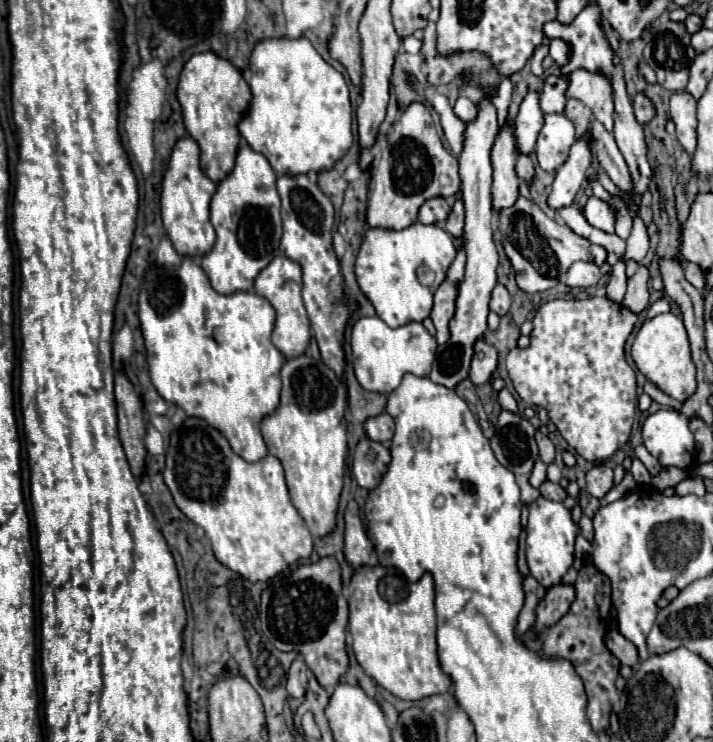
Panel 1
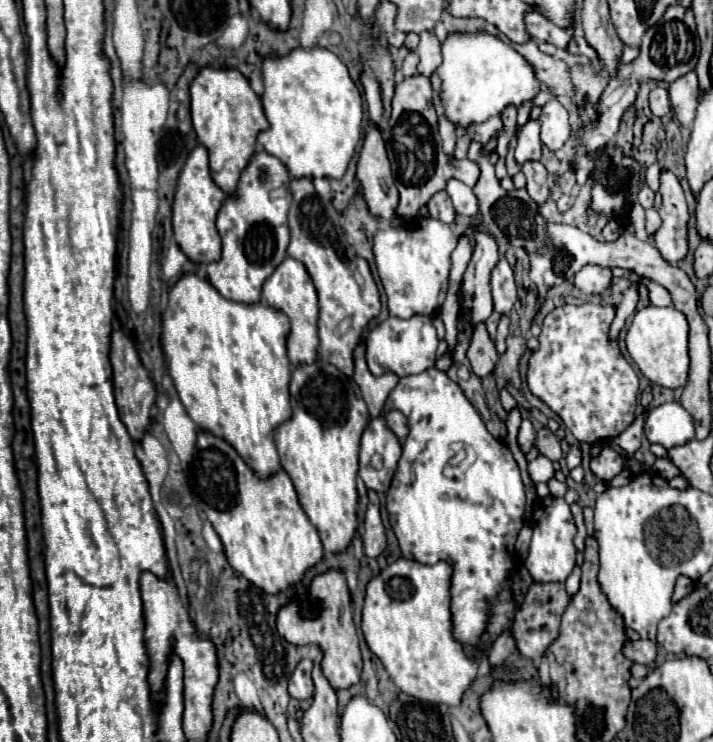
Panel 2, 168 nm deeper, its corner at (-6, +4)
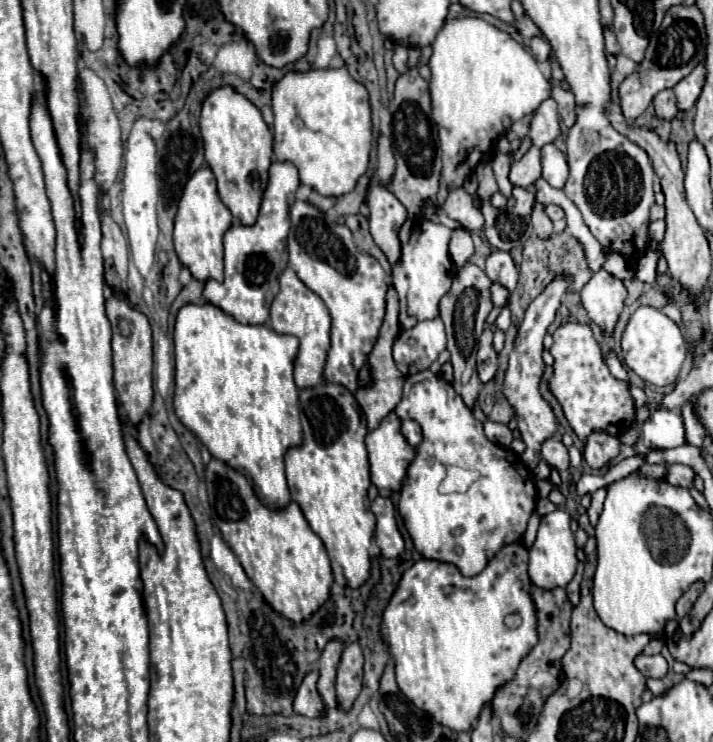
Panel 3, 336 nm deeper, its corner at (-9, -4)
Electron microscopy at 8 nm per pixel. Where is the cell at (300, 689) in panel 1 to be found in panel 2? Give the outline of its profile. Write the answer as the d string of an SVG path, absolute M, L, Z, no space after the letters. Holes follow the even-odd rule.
M303 659L303 661L297 665L295 673L291 675L291 679L289 679L289 695L291 695L293 699L303 701L303 699L313 697L311 667L313 667L311 659Z

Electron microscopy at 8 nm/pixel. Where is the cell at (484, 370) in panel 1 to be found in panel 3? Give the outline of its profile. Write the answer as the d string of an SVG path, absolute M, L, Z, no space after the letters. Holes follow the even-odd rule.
M484 329L480 341L478 341L478 377L482 383L488 383L494 379L498 371L498 361L496 361L496 351L492 347L492 329Z

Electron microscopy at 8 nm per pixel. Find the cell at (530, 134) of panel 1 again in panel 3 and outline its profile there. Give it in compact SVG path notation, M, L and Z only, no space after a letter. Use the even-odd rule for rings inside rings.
M532 145L522 159L518 159L510 169L510 181L512 185L528 187L542 175L542 163L540 163L540 147Z

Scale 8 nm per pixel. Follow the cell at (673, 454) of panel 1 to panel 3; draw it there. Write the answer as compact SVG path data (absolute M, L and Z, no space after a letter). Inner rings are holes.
M656 409L642 423L642 443L648 449L670 449L686 443L684 421L678 411Z

